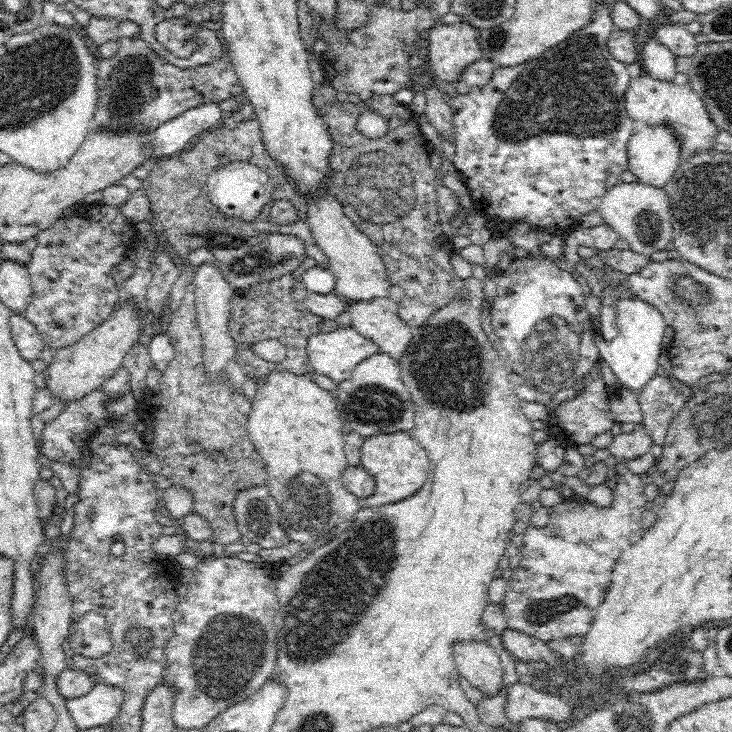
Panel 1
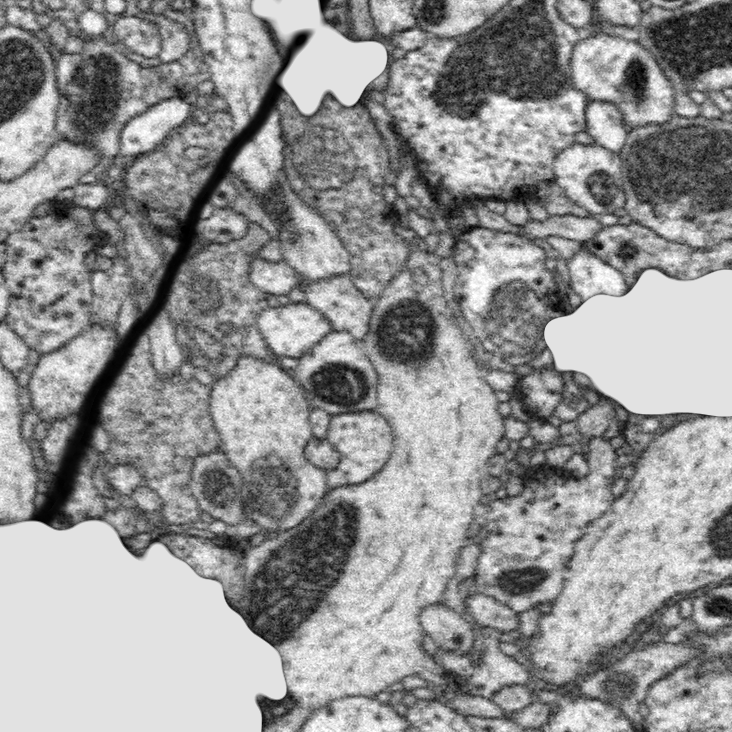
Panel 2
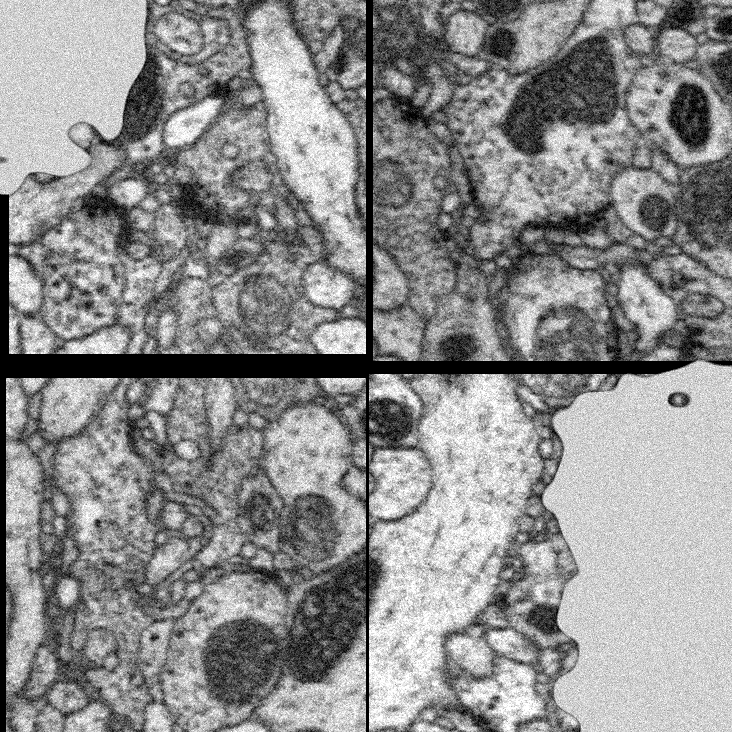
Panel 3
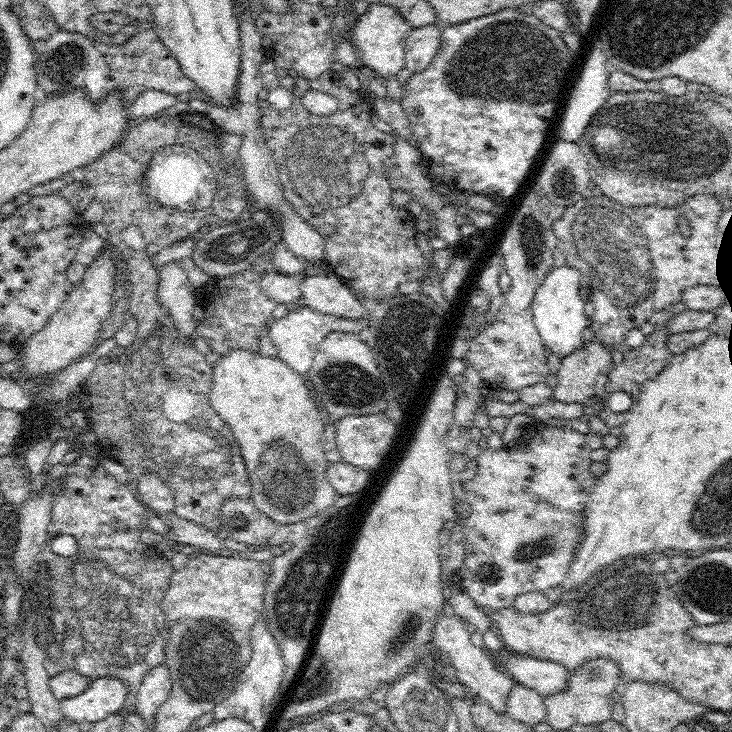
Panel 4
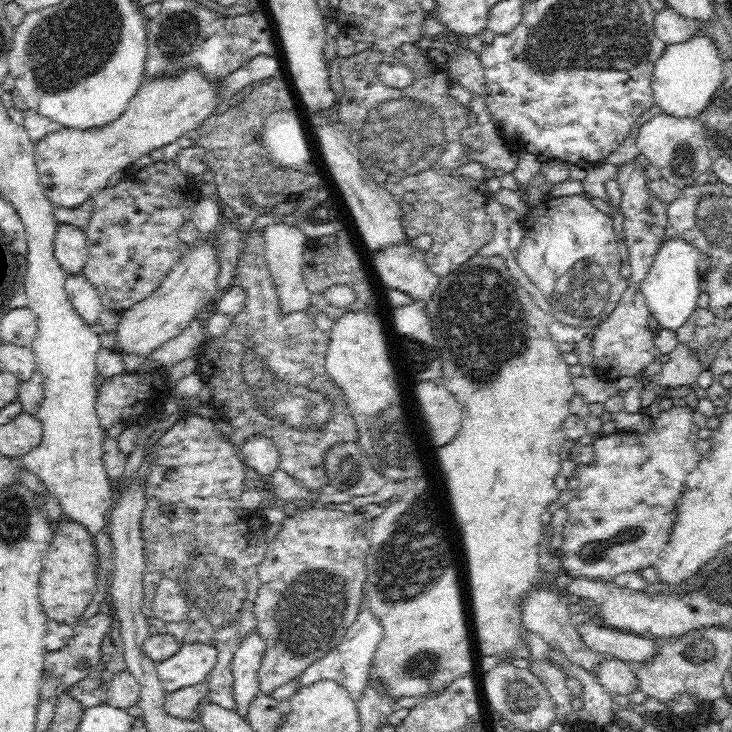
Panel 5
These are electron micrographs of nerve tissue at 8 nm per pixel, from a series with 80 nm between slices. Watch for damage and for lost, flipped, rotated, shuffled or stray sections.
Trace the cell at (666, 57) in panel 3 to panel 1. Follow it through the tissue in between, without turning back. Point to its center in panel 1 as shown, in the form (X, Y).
(680, 43)

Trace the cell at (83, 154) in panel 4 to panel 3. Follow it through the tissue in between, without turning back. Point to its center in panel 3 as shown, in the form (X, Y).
(24, 210)

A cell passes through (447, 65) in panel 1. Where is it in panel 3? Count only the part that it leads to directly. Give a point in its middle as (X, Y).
(465, 32)

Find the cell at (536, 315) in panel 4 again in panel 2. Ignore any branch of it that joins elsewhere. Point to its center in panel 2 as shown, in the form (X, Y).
(601, 285)

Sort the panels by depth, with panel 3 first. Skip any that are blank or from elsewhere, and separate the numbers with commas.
3, 2, 1, 5, 4

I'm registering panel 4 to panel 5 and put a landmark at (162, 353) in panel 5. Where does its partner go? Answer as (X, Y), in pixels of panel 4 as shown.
(55, 389)

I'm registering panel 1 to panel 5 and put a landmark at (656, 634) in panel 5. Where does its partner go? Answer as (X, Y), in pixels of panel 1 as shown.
(589, 702)

